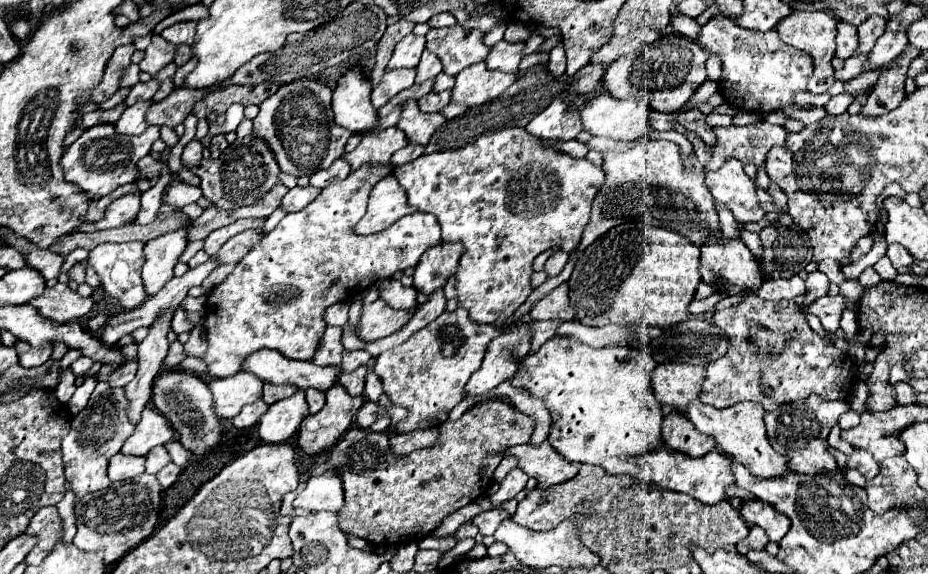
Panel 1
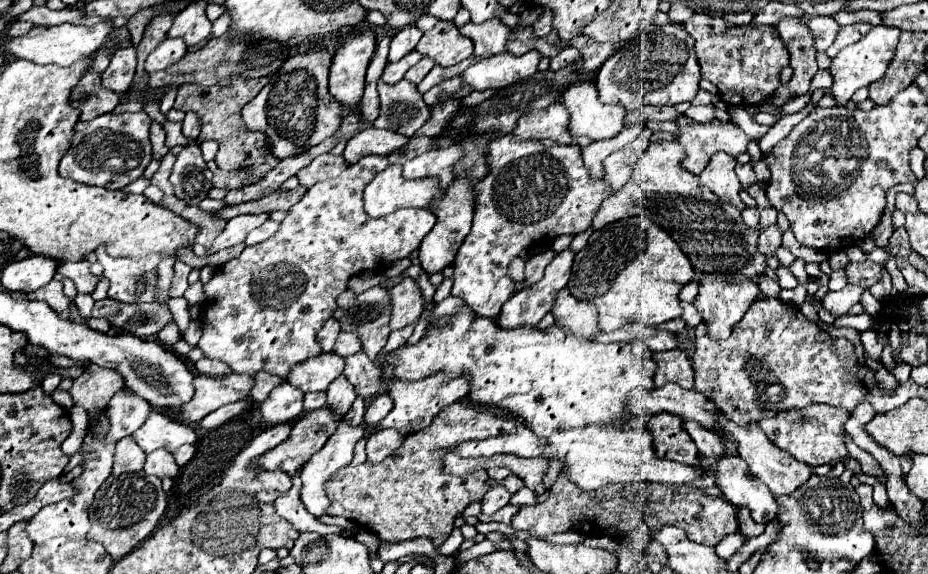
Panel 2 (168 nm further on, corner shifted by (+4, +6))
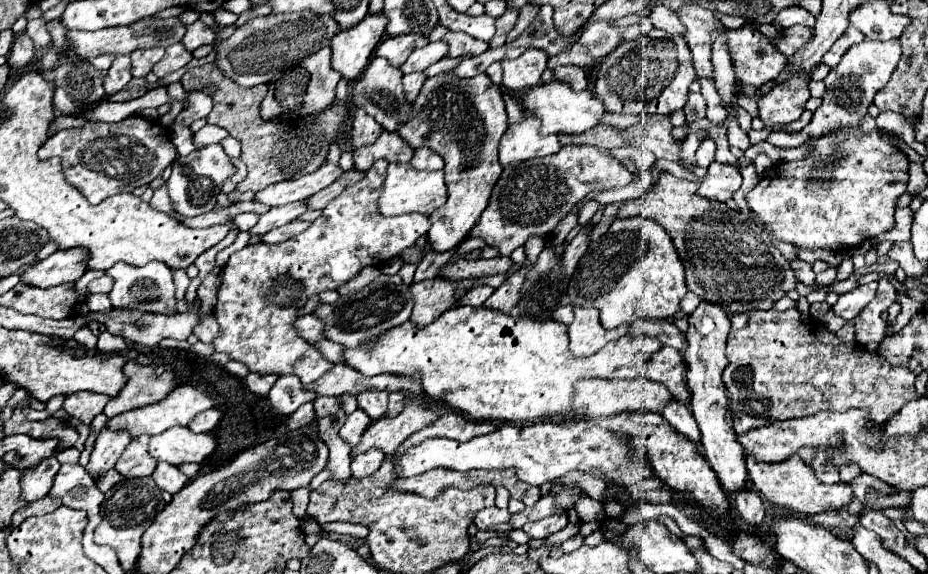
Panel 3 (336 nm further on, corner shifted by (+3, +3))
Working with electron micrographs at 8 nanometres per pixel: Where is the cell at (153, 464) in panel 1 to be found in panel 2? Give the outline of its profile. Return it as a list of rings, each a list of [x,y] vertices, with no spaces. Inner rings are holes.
[[[160,448],[160,450],[154,450],[152,454],[148,454],[146,464],[144,464],[144,472],[158,476],[158,478],[174,478],[180,472],[180,468],[174,462],[174,456]]]

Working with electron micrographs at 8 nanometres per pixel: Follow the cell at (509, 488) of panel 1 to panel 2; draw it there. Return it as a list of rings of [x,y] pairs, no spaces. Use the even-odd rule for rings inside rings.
[[[502,484],[492,486],[492,490],[482,500],[482,514],[494,514],[502,506],[506,506],[508,500],[510,500],[510,492]]]

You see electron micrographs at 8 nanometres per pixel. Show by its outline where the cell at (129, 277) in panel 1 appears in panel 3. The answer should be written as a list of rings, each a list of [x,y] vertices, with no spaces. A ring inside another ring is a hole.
[[[151,261],[145,267],[133,267],[127,263],[115,263],[105,271],[115,279],[113,291],[109,293],[113,307],[131,307],[139,311],[167,311],[175,313],[175,285],[171,277],[171,269],[161,261]]]

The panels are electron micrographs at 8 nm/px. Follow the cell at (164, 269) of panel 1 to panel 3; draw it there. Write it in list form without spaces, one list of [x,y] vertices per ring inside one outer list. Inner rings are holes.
[[[105,425],[101,429],[97,441],[95,441],[95,447],[93,447],[93,453],[91,453],[91,459],[89,459],[89,465],[87,465],[89,475],[99,477],[107,469],[111,469],[129,441],[131,441],[129,431],[125,431],[125,429],[115,431],[115,429],[109,429]]]

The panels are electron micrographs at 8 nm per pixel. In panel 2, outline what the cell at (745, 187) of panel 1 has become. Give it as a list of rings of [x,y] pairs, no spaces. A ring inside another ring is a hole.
[[[718,152],[710,158],[708,166],[700,174],[700,182],[704,186],[708,186],[718,198],[730,202],[738,210],[744,210],[746,206],[742,204],[742,200],[738,196],[742,190],[742,184],[734,172],[734,166],[736,166],[736,160],[732,156]]]

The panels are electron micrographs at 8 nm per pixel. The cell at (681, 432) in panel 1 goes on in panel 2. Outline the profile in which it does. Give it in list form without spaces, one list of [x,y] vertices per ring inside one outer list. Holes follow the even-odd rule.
[[[656,414],[648,420],[650,434],[654,438],[654,450],[658,458],[668,458],[686,466],[698,466],[698,448],[680,426],[680,416]]]

